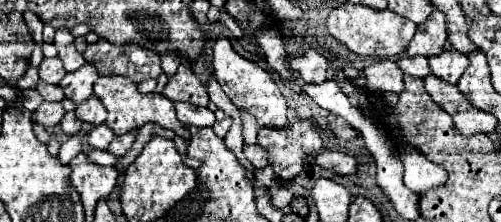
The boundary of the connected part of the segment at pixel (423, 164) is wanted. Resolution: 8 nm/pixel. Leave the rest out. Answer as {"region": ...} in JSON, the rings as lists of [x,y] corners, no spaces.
{"region":[[[397,145],[397,151],[405,165],[405,185],[413,193],[421,195],[427,193],[427,189],[435,189],[447,182],[448,173],[444,167],[419,155],[417,149],[413,151],[409,145]]]}

